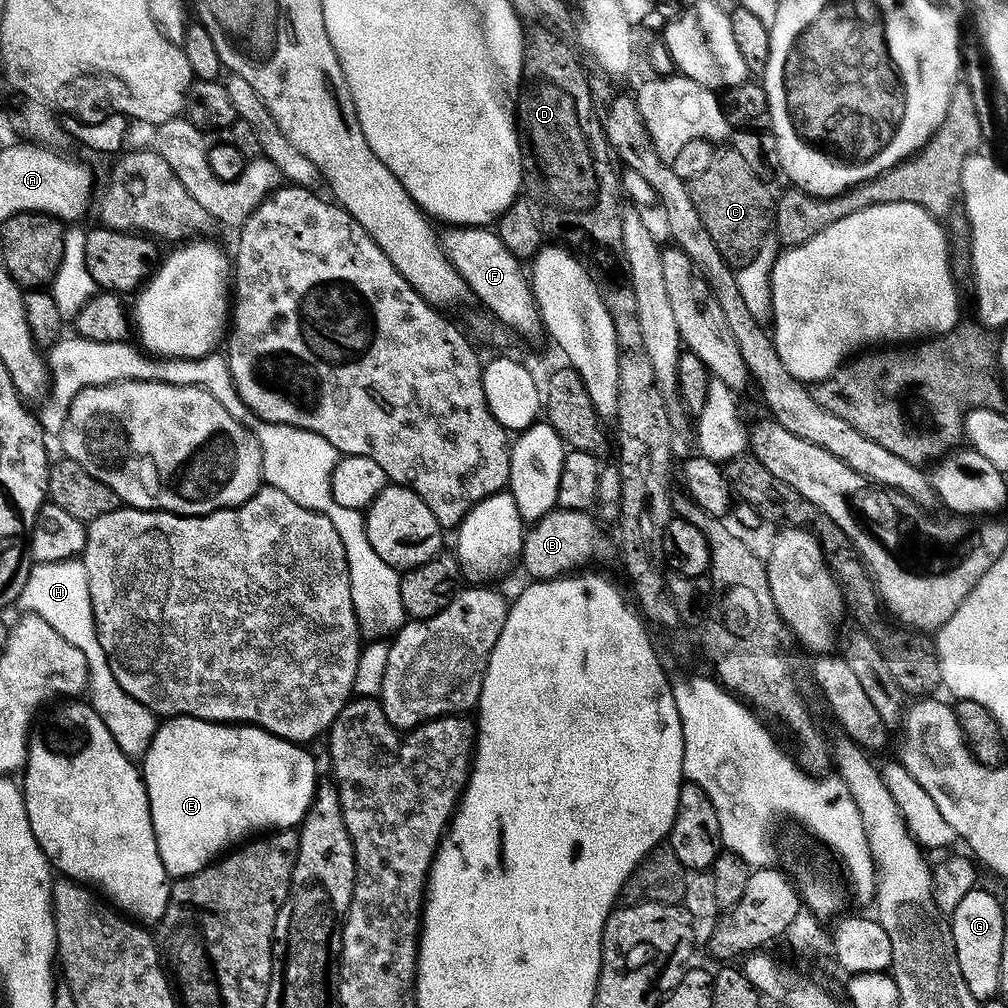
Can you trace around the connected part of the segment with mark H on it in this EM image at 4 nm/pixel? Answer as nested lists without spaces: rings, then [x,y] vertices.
[[[73,558],[58,563],[33,565],[16,604],[18,608],[22,608],[21,611],[44,618],[62,638],[66,638],[66,642],[71,642],[78,650],[82,650],[88,663],[92,709],[99,712],[102,722],[106,722],[106,730],[114,734],[114,742],[118,742],[126,755],[133,758],[143,757],[156,733],[158,717],[149,708],[142,706],[142,702],[121,692],[118,682],[112,677],[106,650],[102,650],[96,637],[96,623],[92,617],[90,588],[83,559]]]

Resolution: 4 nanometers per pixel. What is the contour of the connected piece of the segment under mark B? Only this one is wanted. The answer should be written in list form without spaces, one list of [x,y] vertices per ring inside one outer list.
[[[555,507],[525,531],[520,563],[532,580],[559,579],[585,567],[589,560],[605,556],[608,546],[592,515],[585,509],[578,511]]]

